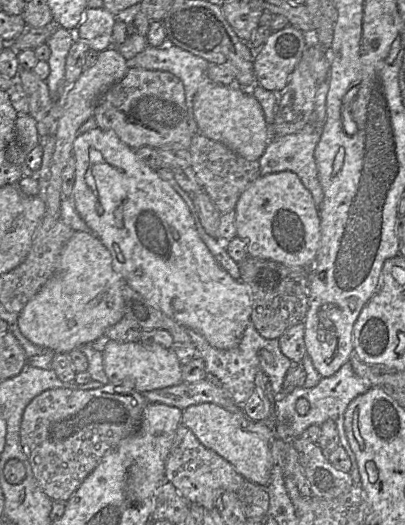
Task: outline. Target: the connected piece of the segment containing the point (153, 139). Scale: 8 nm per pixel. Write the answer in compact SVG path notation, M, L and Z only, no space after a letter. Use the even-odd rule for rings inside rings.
M129 68L120 81L101 95L93 117L99 128L114 131L132 149L142 146L188 149L195 135L189 126L184 86L168 71Z

